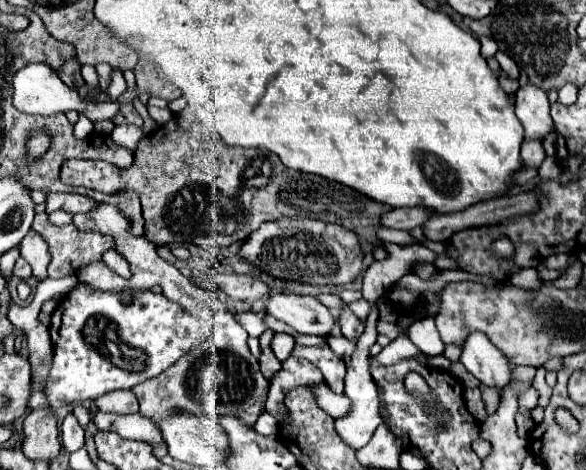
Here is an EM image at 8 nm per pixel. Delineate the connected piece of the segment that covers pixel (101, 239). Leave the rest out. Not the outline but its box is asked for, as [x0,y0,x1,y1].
[31,214,115,278]

